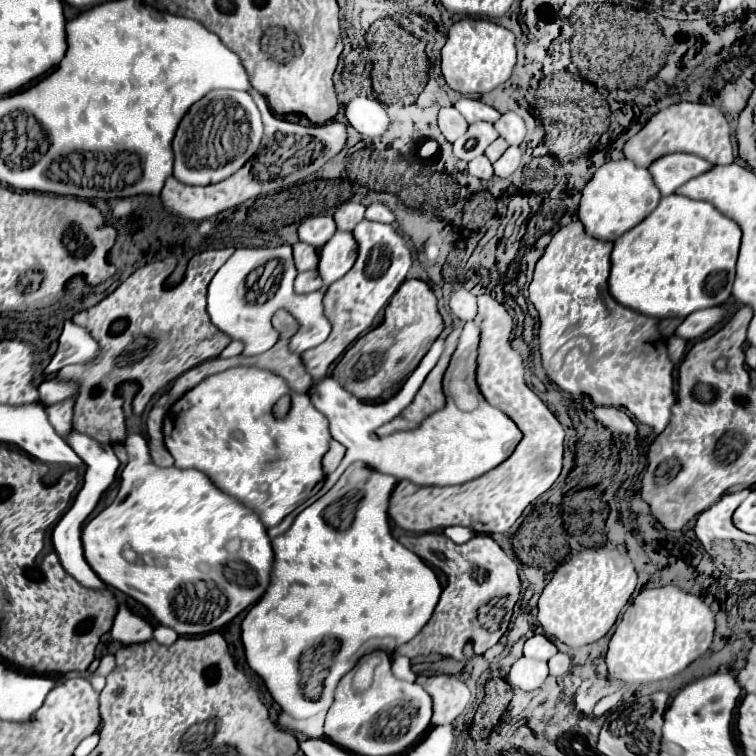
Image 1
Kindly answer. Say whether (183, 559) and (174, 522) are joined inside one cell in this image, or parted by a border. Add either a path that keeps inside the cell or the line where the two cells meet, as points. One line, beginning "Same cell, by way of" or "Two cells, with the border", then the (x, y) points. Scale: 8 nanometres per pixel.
Same cell, by way of (190, 530)

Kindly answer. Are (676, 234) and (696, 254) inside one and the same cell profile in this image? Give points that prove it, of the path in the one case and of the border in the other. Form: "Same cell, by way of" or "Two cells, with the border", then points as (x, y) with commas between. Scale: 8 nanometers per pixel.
Same cell, by way of (700, 251)

